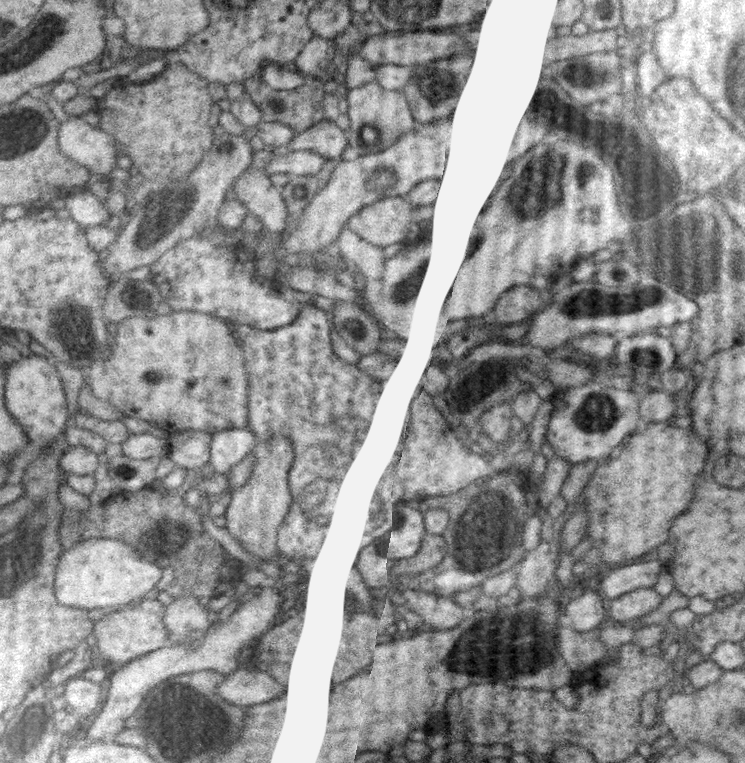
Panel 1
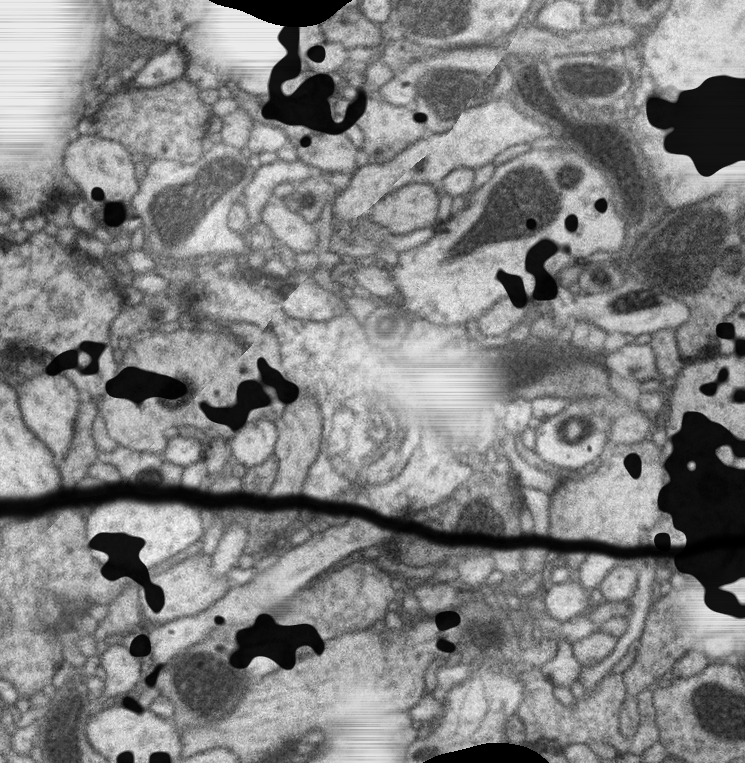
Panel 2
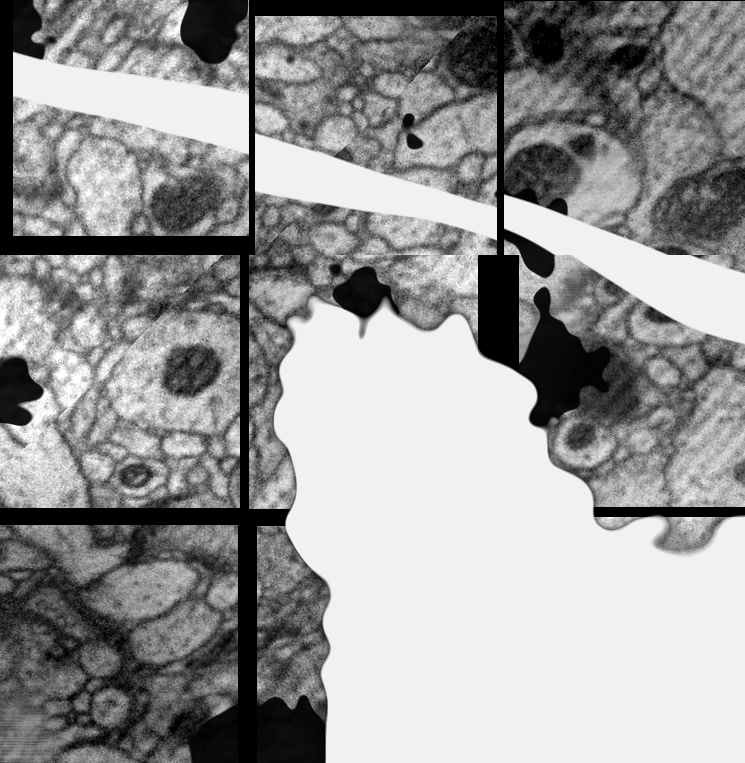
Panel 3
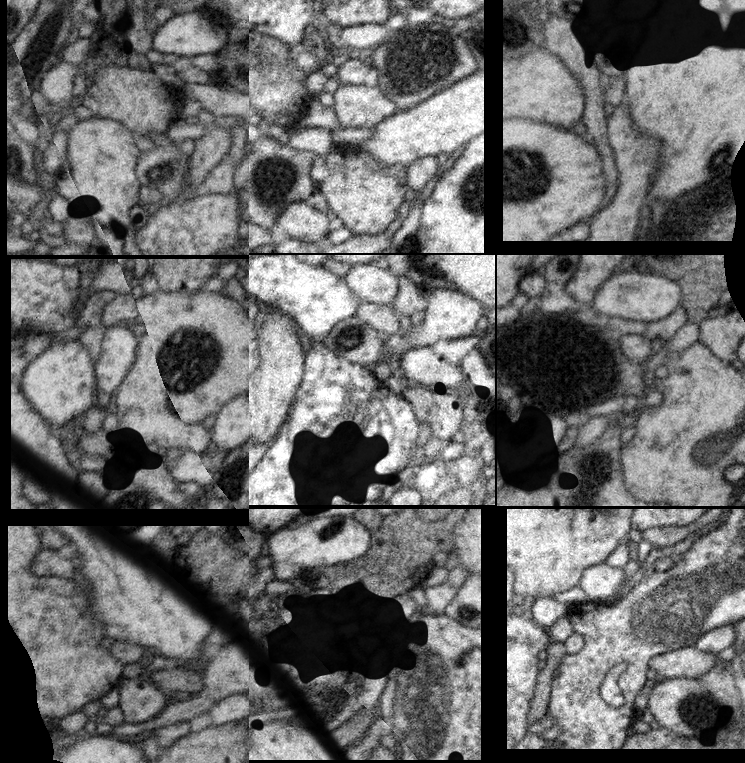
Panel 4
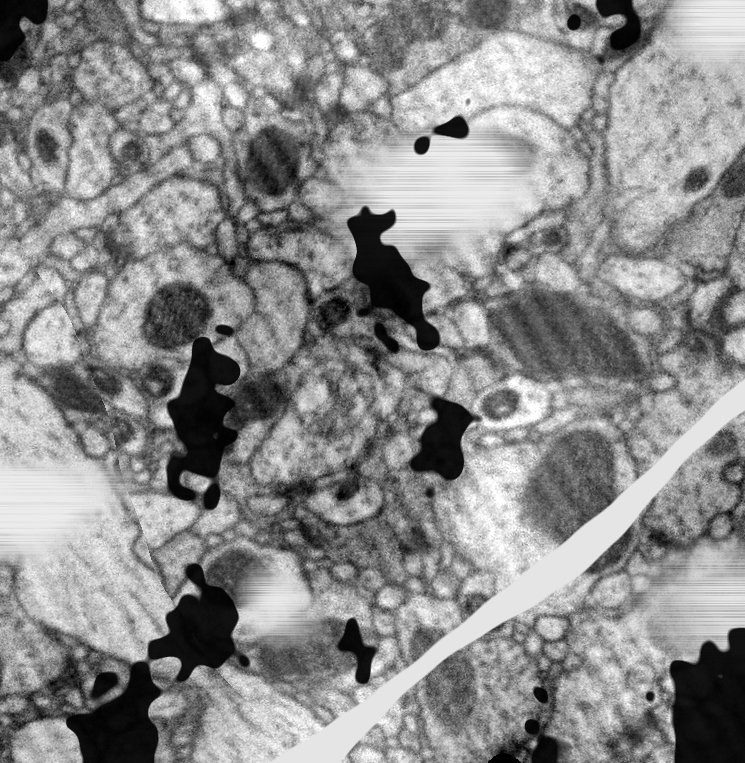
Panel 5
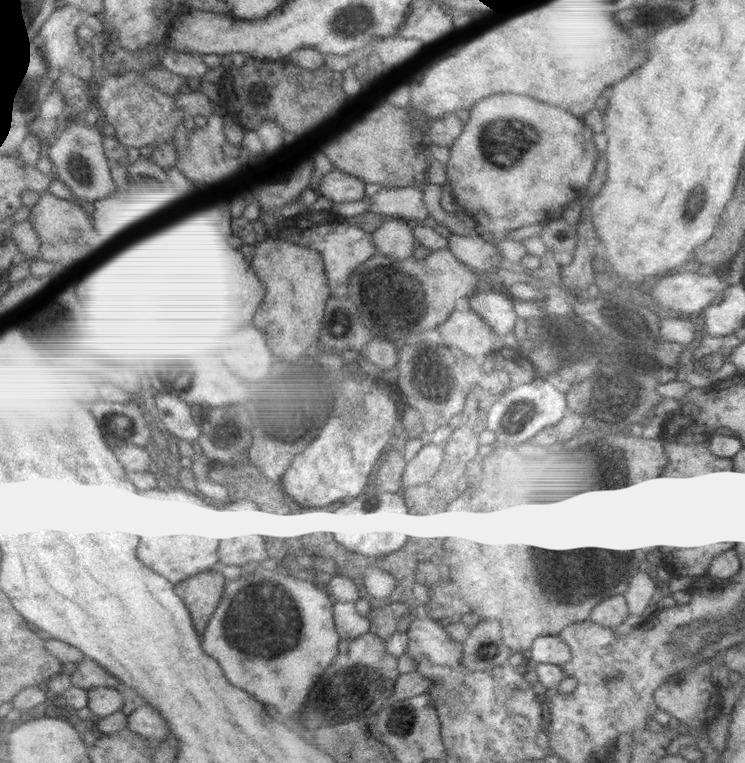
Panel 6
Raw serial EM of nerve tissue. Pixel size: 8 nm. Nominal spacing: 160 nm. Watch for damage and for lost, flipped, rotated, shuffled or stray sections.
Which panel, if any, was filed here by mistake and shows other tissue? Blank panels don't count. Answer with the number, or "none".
none

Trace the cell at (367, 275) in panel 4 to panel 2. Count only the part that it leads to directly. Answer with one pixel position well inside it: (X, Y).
(378, 282)

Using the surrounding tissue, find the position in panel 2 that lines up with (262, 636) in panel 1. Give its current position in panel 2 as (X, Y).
(295, 599)

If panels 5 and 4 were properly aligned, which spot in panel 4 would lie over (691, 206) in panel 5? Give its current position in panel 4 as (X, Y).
(701, 208)

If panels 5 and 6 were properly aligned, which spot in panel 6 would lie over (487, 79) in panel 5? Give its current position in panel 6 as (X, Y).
(497, 69)

